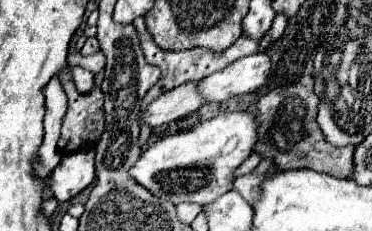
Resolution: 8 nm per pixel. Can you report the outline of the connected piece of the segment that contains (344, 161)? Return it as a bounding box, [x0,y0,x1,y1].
[248,77,354,177]

